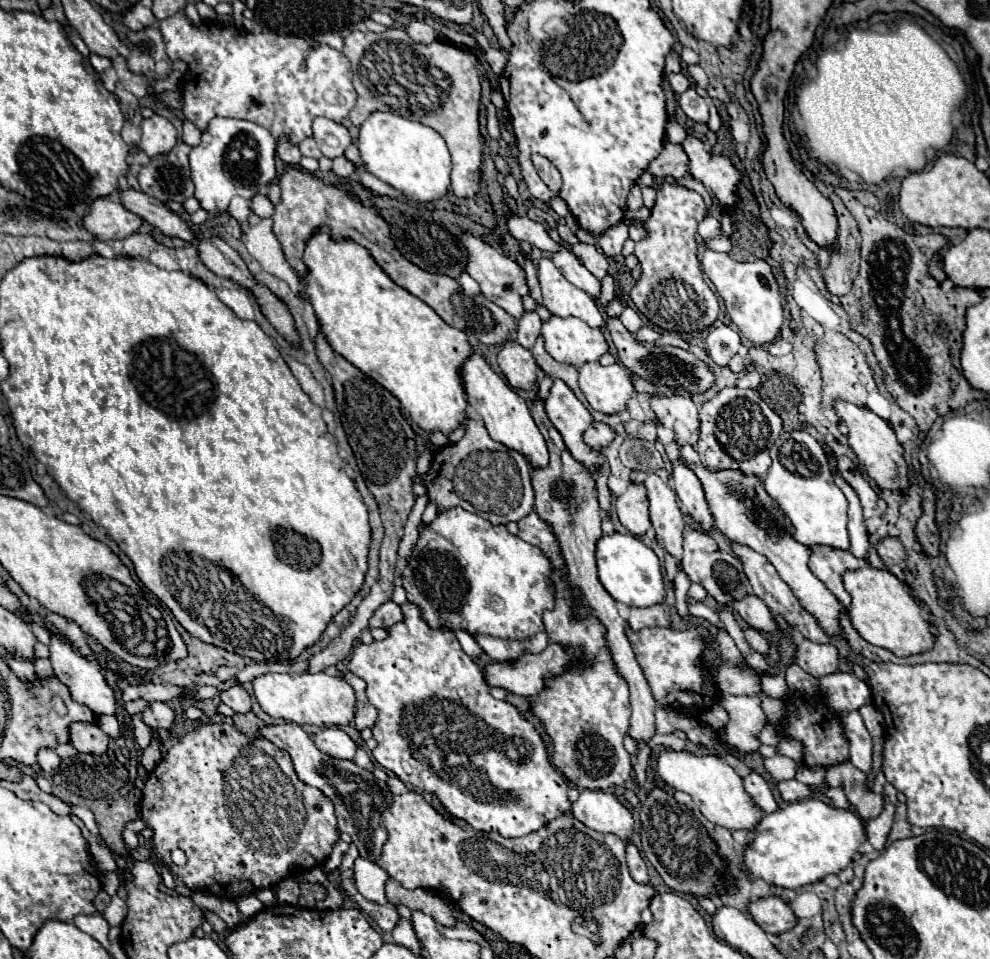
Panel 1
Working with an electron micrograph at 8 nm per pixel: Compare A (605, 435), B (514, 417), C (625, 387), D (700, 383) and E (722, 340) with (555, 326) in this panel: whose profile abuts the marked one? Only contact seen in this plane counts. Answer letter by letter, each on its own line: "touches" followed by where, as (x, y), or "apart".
A: apart
B: apart
C: touches (589, 362)
D: touches (608, 337)
E: apart

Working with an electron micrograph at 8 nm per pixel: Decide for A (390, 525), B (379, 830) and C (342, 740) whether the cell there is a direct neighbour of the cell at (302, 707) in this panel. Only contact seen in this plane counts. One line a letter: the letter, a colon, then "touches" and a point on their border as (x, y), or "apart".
A: touches (315, 672)
B: touches (291, 722)
C: touches (328, 726)

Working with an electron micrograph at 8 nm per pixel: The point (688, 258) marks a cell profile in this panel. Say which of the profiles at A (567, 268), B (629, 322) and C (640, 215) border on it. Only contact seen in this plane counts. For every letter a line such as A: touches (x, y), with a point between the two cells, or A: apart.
A: apart
B: touches (635, 308)
C: touches (647, 217)

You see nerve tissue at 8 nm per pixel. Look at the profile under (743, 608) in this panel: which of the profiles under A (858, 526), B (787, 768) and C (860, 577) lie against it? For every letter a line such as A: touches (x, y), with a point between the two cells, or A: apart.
A: apart
B: apart
C: apart

